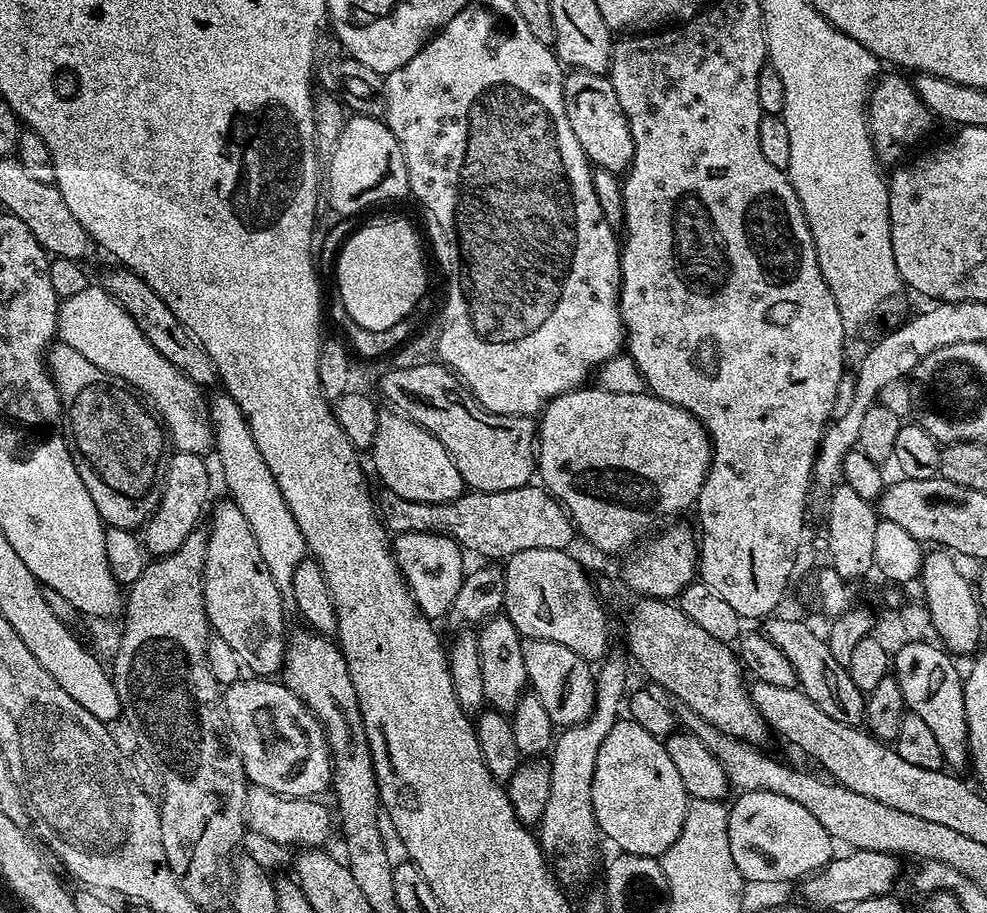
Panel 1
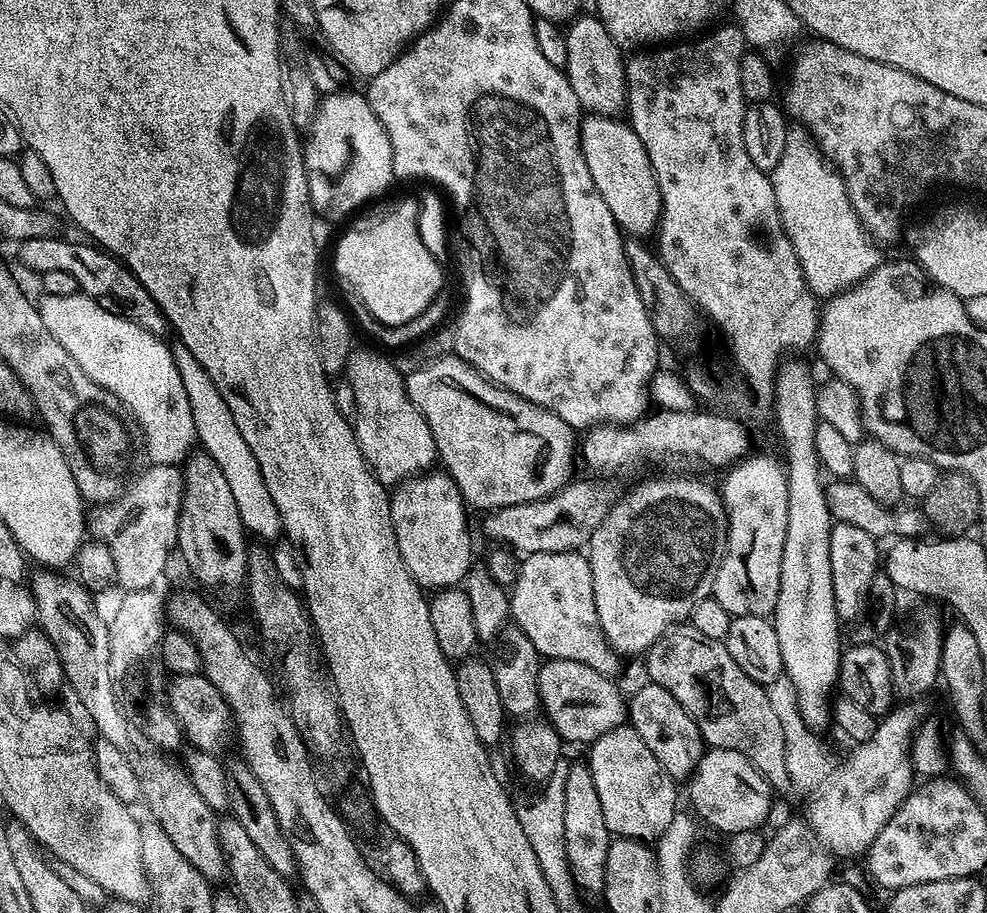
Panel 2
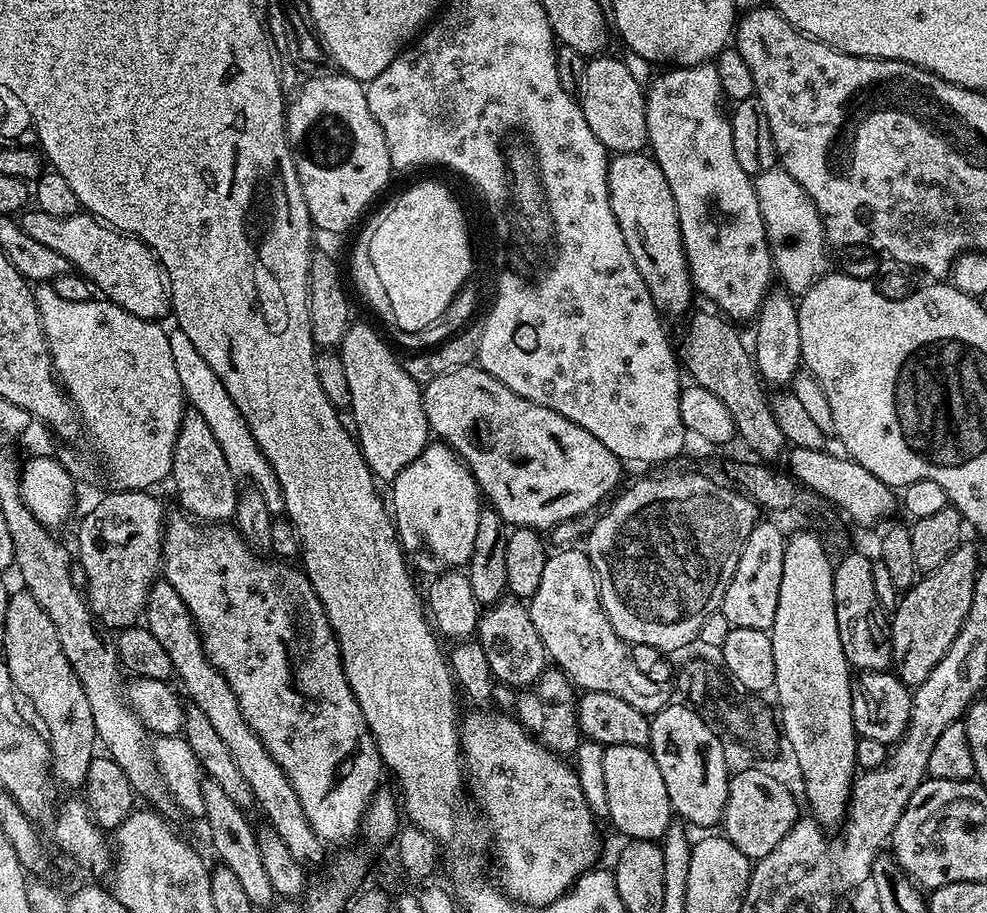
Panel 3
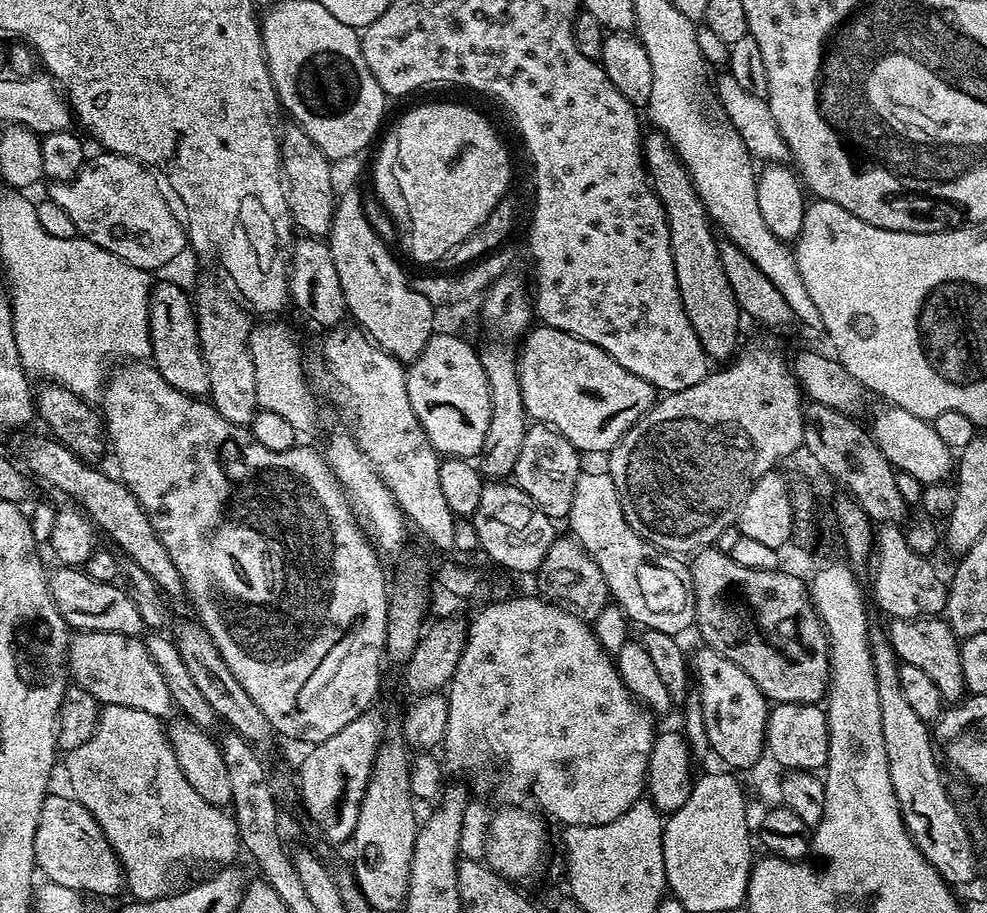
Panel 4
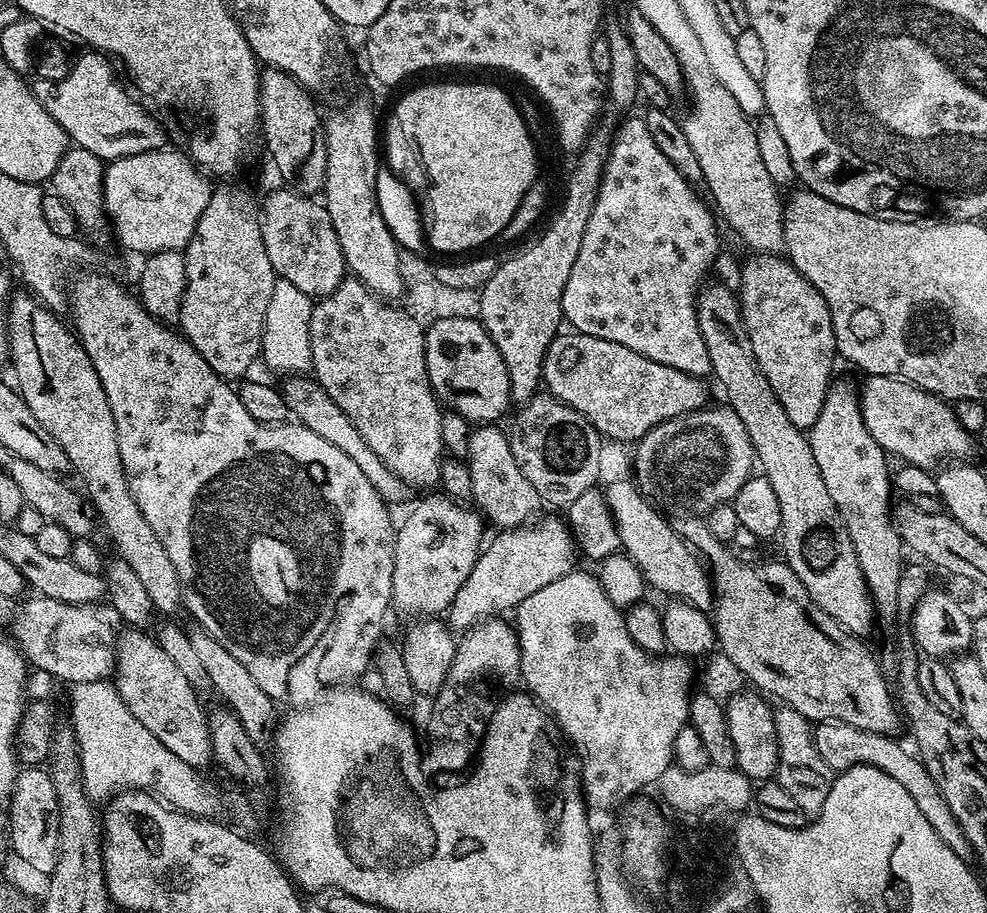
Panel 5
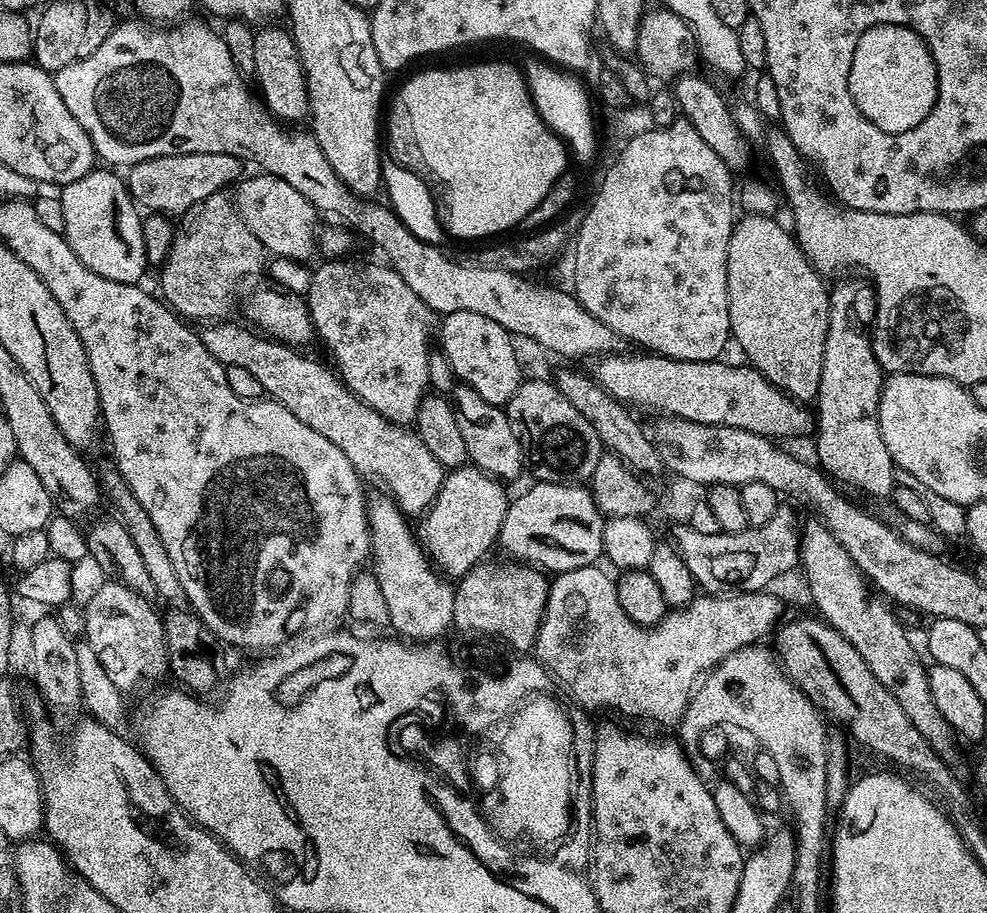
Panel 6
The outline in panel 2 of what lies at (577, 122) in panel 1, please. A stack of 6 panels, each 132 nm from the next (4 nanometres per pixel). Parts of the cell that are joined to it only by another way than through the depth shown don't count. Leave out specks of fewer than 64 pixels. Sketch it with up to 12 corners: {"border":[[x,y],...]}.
{"border":[[612,114],[580,122],[580,149],[625,233],[660,223],[642,138]]}

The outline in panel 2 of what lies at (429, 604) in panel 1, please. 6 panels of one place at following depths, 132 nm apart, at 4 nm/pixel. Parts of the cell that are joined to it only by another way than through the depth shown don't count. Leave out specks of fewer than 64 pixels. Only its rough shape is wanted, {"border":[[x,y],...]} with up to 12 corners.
{"border":[[451,476],[390,496],[402,562],[424,590],[457,587],[474,564]]}

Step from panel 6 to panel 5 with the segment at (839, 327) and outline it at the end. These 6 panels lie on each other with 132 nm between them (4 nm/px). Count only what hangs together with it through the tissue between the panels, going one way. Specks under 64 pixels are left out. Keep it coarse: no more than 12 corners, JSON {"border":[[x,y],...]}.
{"border":[[855,387],[807,429],[877,625],[897,623],[903,540],[889,457]]}

